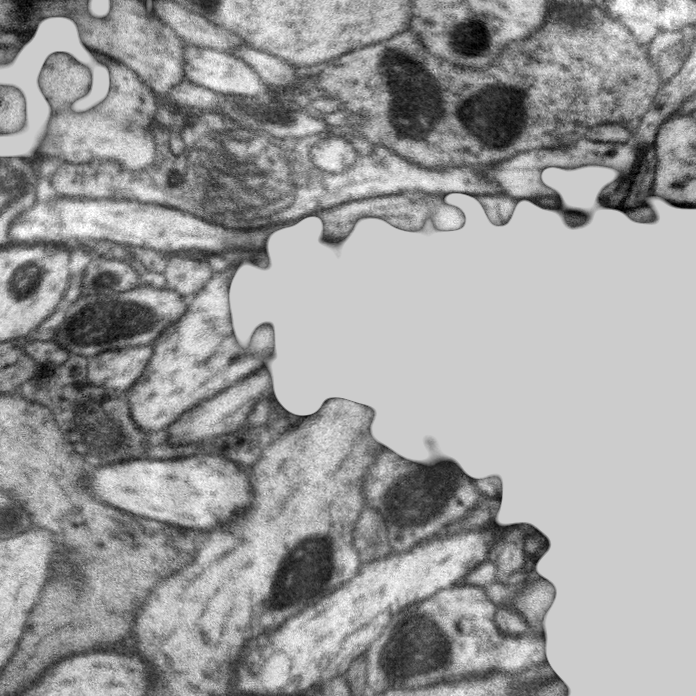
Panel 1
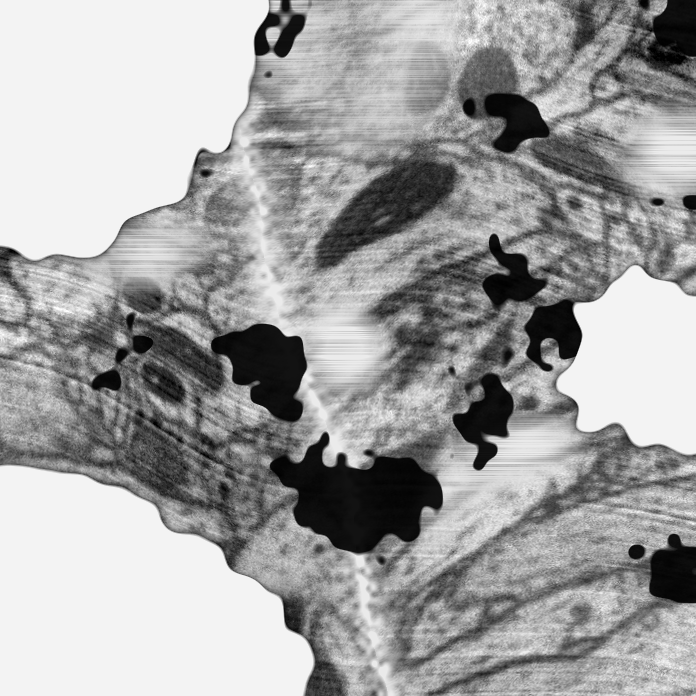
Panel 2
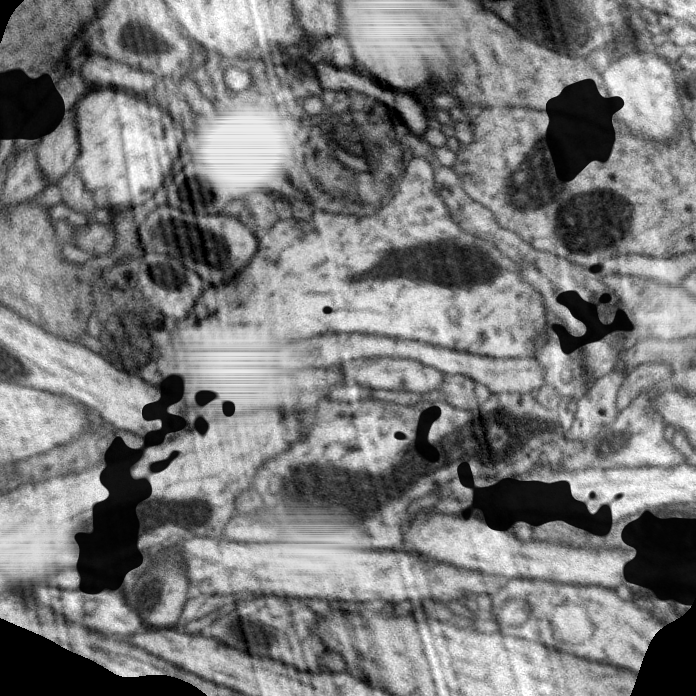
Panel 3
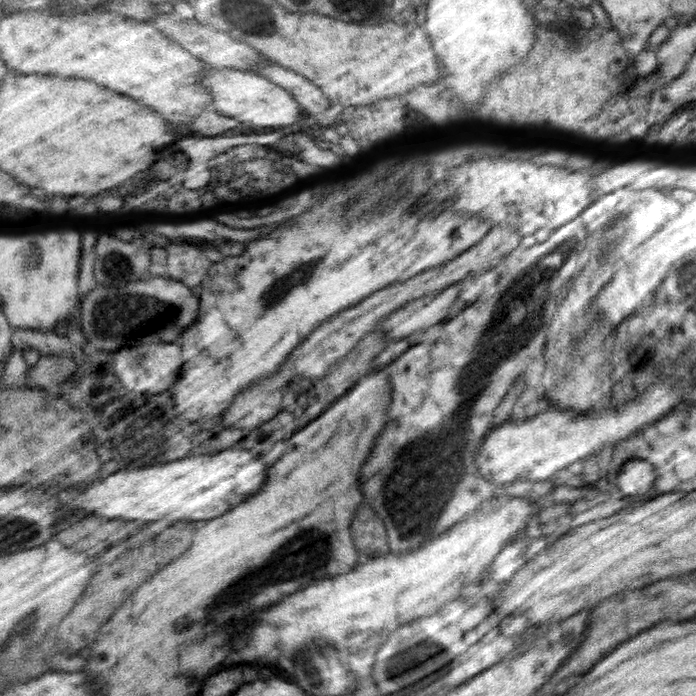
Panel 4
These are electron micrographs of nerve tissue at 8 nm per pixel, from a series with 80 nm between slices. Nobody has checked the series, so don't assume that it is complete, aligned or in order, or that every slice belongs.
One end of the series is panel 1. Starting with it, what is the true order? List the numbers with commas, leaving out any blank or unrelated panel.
1, 4, 3, 2

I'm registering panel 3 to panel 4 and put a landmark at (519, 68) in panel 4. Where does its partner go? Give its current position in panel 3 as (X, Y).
(660, 161)

